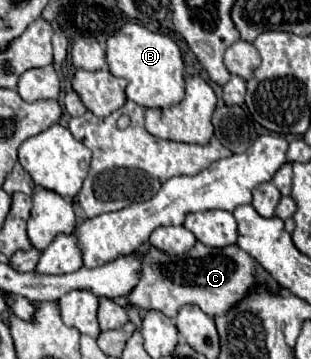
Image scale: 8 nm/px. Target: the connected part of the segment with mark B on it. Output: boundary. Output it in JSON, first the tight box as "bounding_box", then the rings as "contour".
{"bounding_box":[107,22,185,108],"contour":[[[129,22],[107,40],[107,64],[113,76],[127,80],[127,98],[143,108],[171,108],[185,96],[185,64],[179,46],[141,24]]]}

